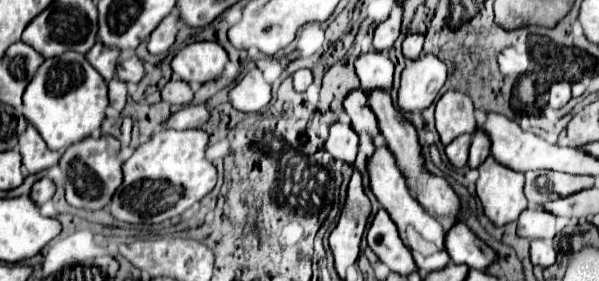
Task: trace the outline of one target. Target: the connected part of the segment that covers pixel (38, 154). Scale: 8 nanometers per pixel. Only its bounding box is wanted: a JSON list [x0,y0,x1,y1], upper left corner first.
[19,125,61,175]

